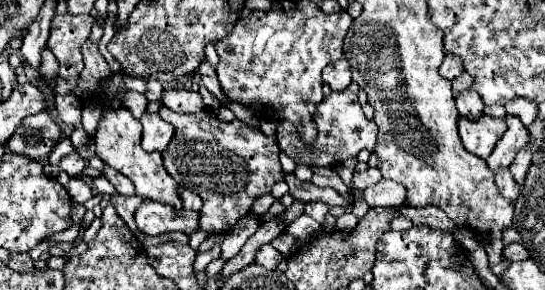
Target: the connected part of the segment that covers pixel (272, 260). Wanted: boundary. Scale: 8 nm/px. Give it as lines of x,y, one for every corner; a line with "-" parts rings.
262,245
256,255
256,263
266,267
266,269
276,269
278,263
282,261
282,255
272,247
272,245

